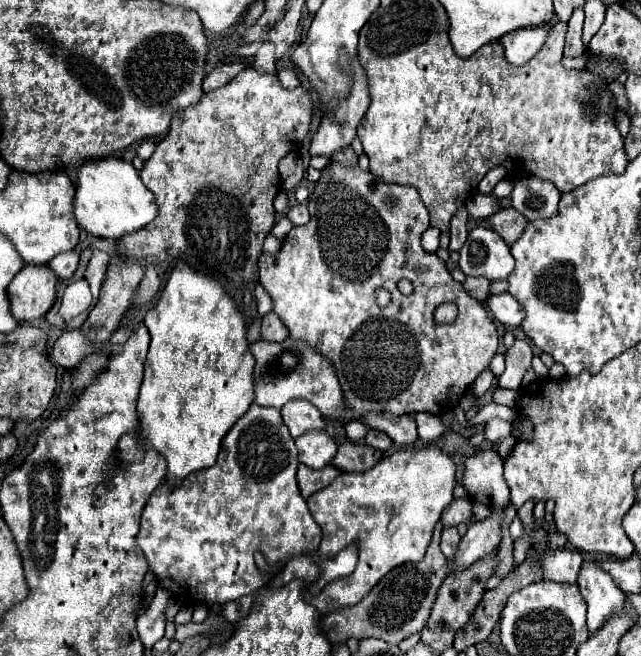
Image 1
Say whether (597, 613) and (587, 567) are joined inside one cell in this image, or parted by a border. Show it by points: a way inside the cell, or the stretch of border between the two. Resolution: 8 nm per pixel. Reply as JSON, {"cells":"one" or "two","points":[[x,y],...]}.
{"cells":"one","points":[[596,590]]}

